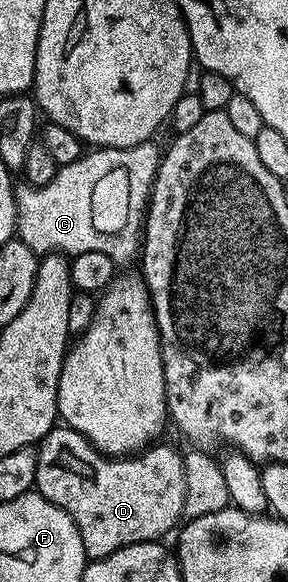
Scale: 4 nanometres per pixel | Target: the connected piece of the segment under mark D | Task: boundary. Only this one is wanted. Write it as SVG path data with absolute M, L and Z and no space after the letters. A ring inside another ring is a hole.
M55 426L40 441L37 448L36 491L73 519L89 560L98 560L132 544L160 541L165 538L161 536L178 527L177 519L182 519L185 510L185 462L182 453L177 453L171 445L156 444L149 446L154 448L146 447L132 458L110 458L98 452L83 434L68 426Z

